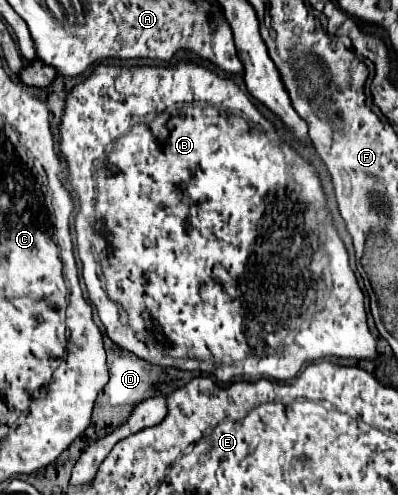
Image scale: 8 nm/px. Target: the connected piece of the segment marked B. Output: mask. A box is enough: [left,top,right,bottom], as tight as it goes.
[59,61,377,383]

